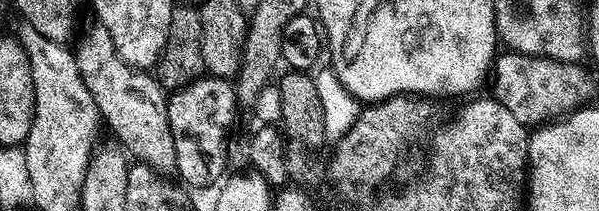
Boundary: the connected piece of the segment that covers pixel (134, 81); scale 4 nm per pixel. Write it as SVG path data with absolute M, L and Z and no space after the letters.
M94 27L82 39L81 46L76 46L75 56L83 83L87 91L91 91L91 99L95 99L97 110L101 113L101 121L109 124L110 131L121 140L120 148L134 162L151 167L156 173L172 174L177 163L175 143L171 139L171 123L167 119L167 93L157 82L156 76L150 75L144 69L134 69L132 65L128 65L119 55L119 51L115 51L115 43L111 43L109 32L100 27Z

